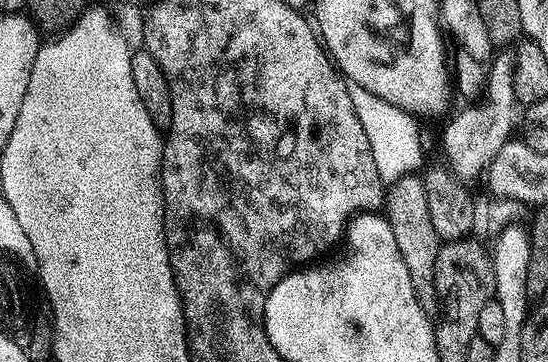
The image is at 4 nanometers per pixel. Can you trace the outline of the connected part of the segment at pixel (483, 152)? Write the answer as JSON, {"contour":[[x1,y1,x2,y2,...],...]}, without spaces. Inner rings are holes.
{"contour":[[497,54,491,60,487,72,488,86,483,101,465,106,468,108,458,112,444,127,444,155,448,158,446,167,461,181,476,179,479,175,481,178,494,157,498,157,498,149,502,149,502,145,506,145,513,138,512,122,516,119,518,104,514,97,512,55]]}

